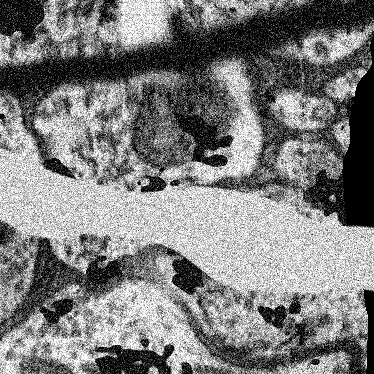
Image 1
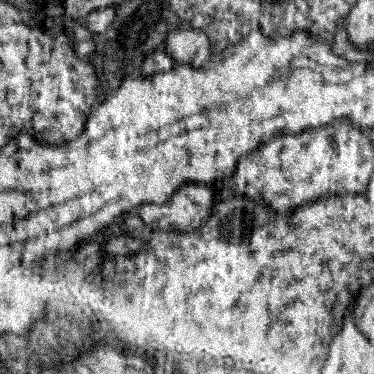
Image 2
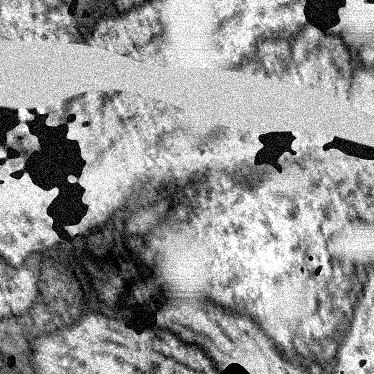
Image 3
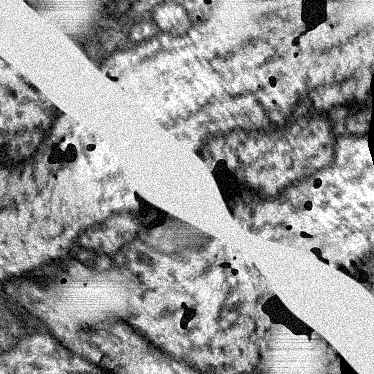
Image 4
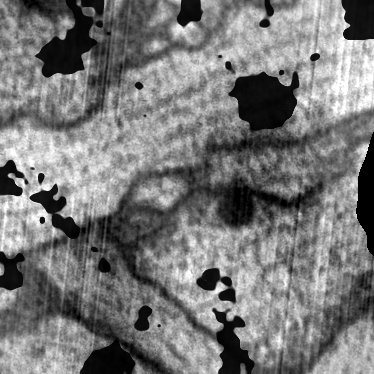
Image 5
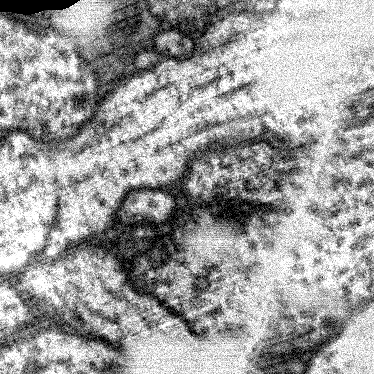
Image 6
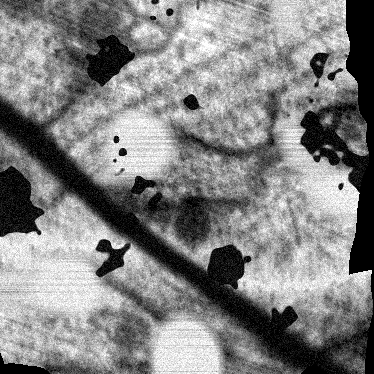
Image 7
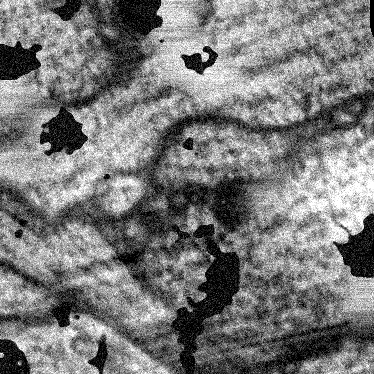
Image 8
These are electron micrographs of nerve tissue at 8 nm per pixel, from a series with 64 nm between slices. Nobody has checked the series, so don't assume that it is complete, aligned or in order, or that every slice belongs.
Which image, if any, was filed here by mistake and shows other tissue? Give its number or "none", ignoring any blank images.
1

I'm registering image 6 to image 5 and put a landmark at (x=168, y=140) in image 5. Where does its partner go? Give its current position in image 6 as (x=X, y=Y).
(x=159, y=153)

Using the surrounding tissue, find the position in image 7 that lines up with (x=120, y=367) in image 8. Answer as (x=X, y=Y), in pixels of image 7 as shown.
(x=138, y=341)

